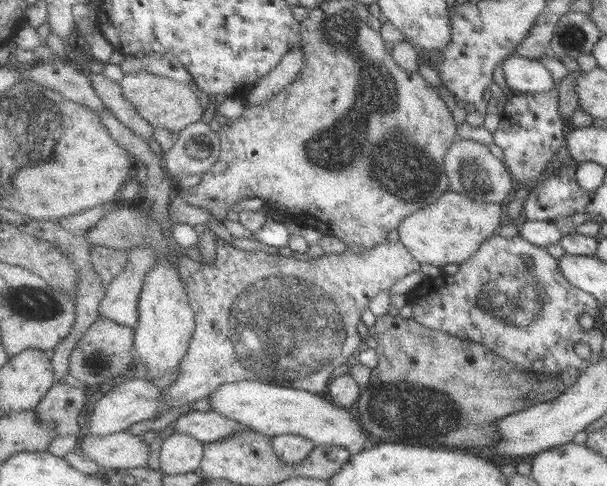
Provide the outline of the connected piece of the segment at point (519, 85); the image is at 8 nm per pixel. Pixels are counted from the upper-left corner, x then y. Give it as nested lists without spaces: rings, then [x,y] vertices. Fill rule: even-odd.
[[[510,53],[501,64],[502,74],[504,75],[506,86],[516,93],[542,93],[557,90],[557,84],[553,82],[549,70],[538,59],[528,59],[516,53]]]

